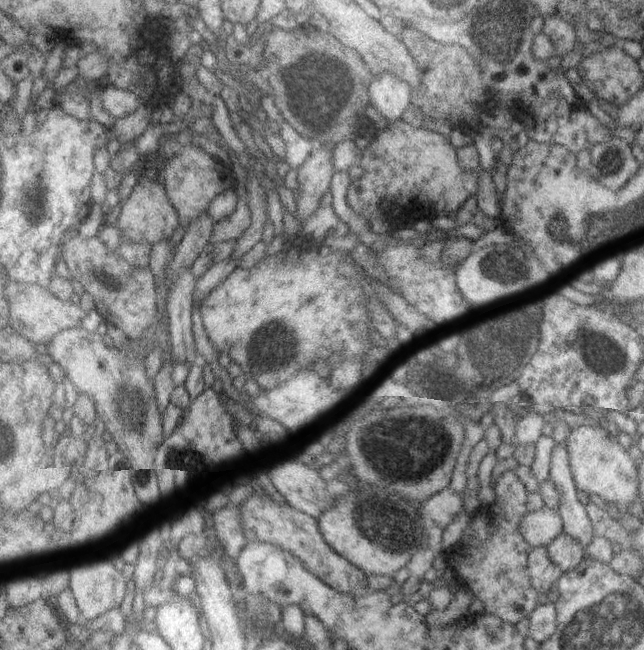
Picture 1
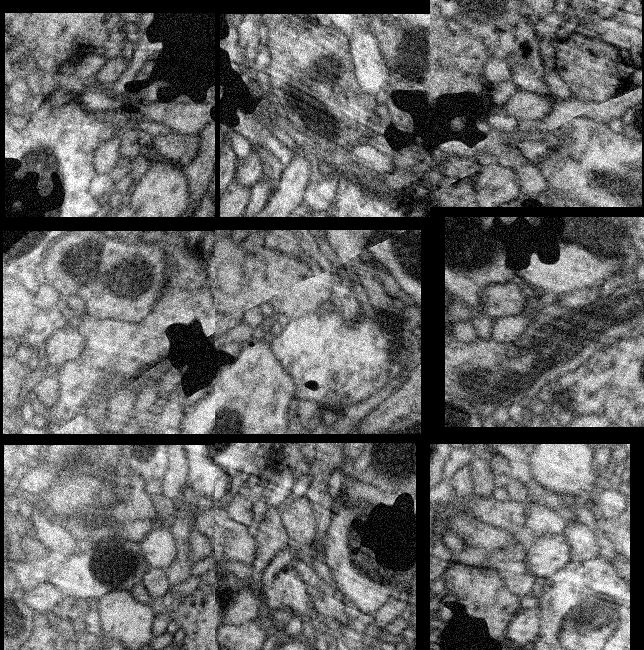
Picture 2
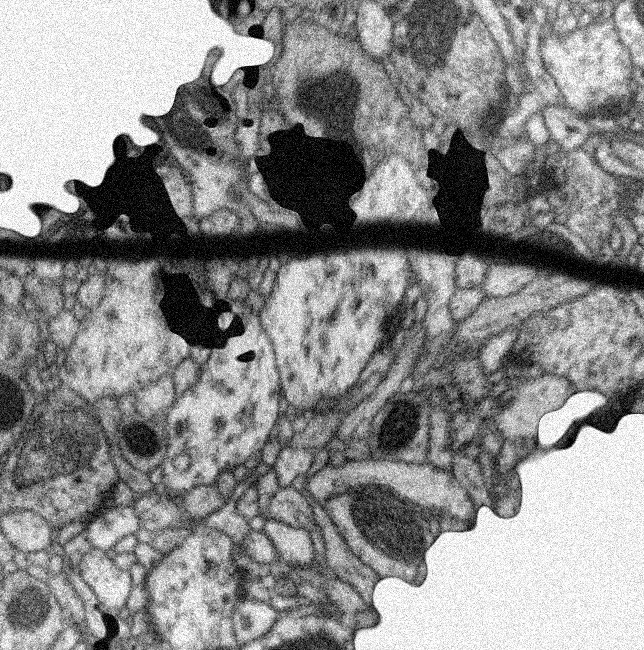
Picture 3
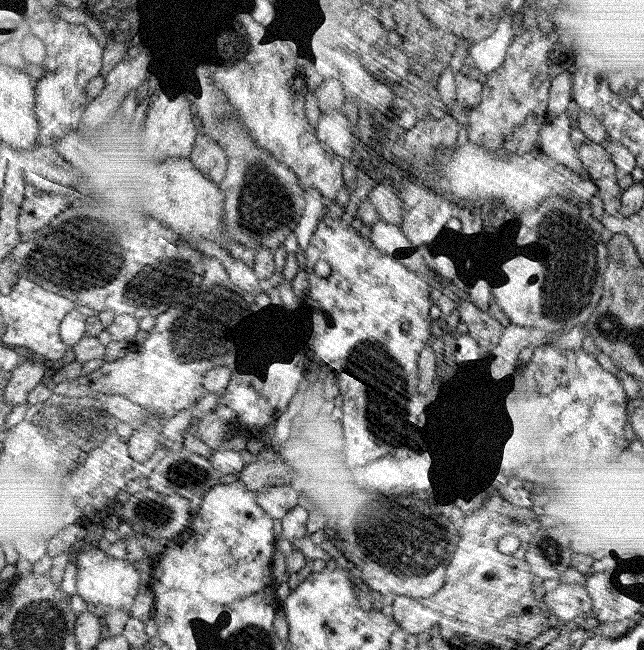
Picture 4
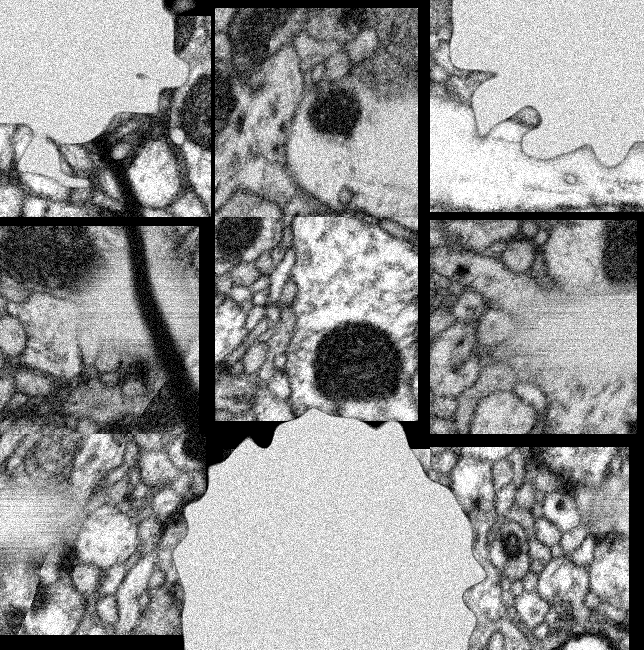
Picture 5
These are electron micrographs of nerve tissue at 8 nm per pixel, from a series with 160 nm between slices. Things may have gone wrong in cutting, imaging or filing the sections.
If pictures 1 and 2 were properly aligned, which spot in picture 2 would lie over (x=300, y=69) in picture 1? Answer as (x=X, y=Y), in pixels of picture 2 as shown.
(x=296, y=56)

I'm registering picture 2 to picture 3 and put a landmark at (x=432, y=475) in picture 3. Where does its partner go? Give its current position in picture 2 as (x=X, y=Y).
(x=441, y=494)

